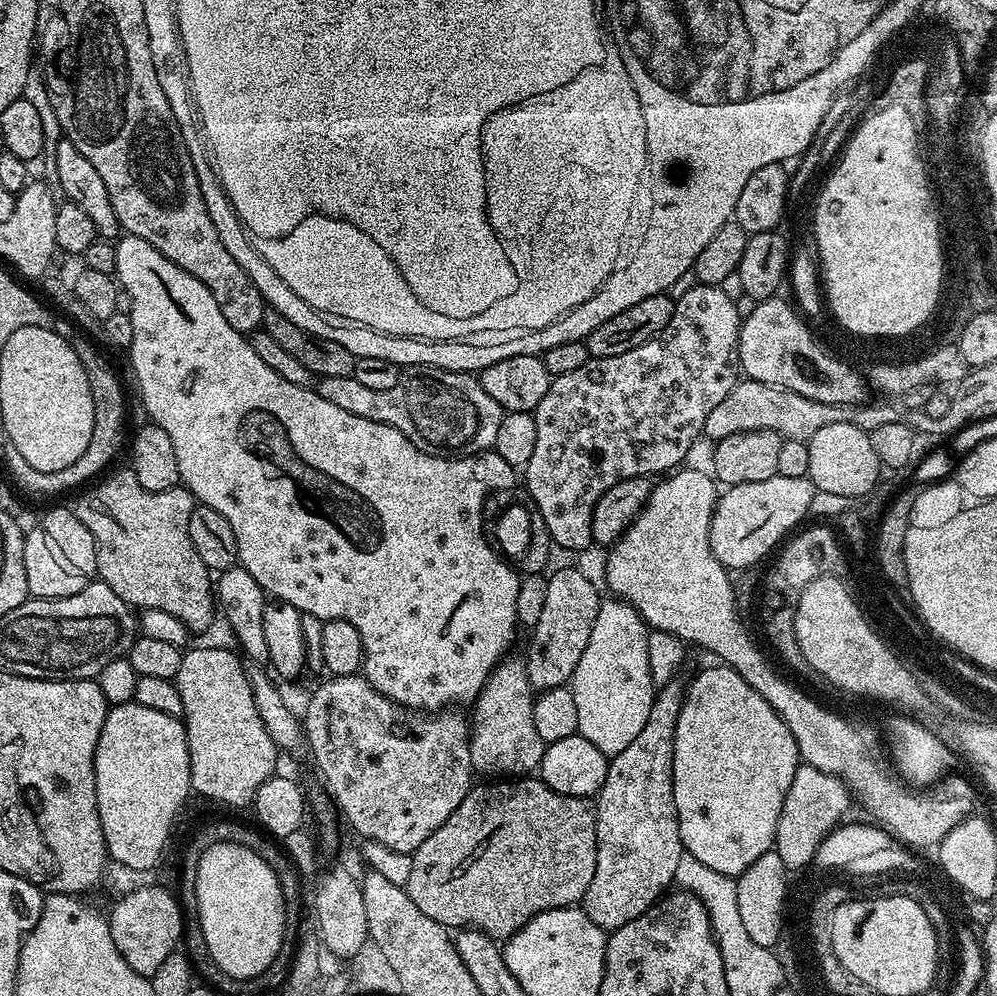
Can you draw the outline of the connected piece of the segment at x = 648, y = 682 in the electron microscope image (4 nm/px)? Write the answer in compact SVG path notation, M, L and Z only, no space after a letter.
M619 598L605 599L571 676L570 689L578 712L577 733L586 742L594 742L609 758L626 750L646 726L646 718L650 718L654 685L648 662L649 631L632 605Z

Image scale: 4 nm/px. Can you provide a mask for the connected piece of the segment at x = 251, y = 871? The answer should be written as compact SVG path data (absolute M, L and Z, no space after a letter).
M216 842L204 849L196 862L196 916L202 938L206 938L206 946L210 950L212 961L235 979L254 979L262 974L274 962L279 947L282 946L284 926L284 899L278 878L274 870L254 850L241 844Z

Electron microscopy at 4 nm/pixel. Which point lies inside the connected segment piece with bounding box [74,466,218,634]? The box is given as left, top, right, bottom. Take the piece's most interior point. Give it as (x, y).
(143, 551)

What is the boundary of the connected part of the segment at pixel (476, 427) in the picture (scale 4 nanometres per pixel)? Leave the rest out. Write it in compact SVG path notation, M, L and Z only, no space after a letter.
M405 368L390 390L370 390L352 375L342 378L319 377L318 391L326 402L334 402L358 418L382 422L398 430L418 450L431 456L474 456L489 451L498 438L505 411L482 390L479 379L471 372L451 372L437 368Z

